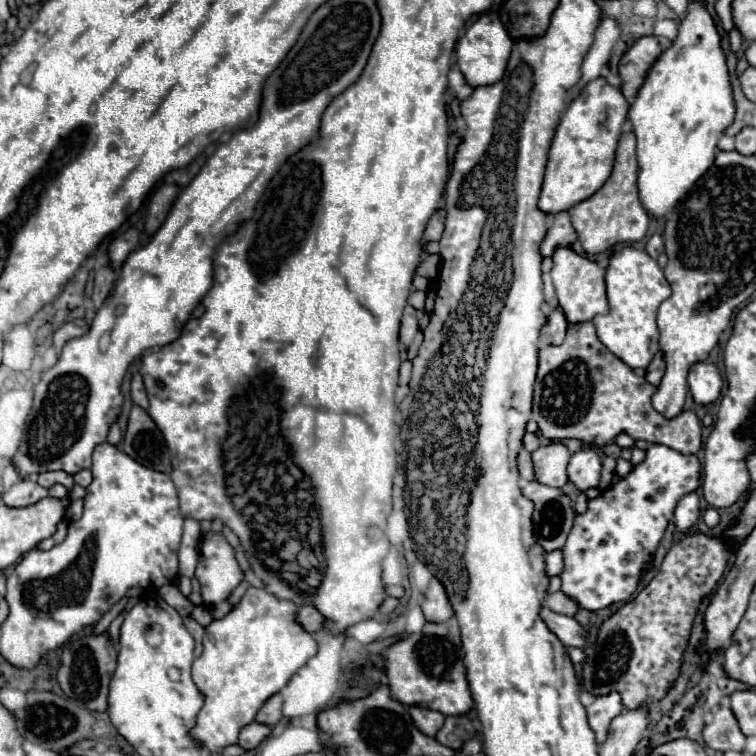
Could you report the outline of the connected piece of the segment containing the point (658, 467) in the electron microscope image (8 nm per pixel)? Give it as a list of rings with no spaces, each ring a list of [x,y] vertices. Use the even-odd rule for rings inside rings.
[[[651,445],[647,449],[647,457],[643,463],[635,465],[635,469],[627,477],[605,489],[599,497],[589,499],[585,513],[575,513],[573,529],[563,547],[565,569],[559,575],[561,591],[567,597],[575,599],[577,605],[587,611],[599,611],[613,603],[627,601],[631,593],[637,589],[641,571],[647,565],[649,557],[655,553],[663,537],[663,531],[667,529],[667,523],[673,517],[677,501],[685,493],[695,491],[697,485],[699,485],[699,461],[695,455],[685,455],[665,445]]]

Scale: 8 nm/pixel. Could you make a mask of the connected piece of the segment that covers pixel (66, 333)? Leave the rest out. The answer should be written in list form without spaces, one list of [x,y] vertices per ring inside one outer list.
[[[65,323],[65,325],[61,325],[61,327],[55,331],[55,335],[53,335],[53,345],[55,345],[57,353],[61,351],[61,347],[63,347],[69,339],[73,339],[73,337],[81,337],[83,333],[85,333],[85,329],[77,327],[75,323]]]

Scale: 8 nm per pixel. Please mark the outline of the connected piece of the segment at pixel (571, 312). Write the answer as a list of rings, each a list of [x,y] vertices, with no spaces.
[[[557,247],[553,253],[551,277],[559,297],[559,305],[563,307],[571,323],[591,321],[595,315],[609,311],[607,295],[605,295],[605,269],[601,269],[597,261],[589,261],[587,257],[581,257],[571,247]]]

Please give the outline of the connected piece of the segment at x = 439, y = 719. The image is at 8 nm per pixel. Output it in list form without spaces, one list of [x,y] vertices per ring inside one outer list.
[[[409,707],[409,713],[413,717],[413,723],[421,729],[421,733],[425,733],[429,737],[435,737],[445,721],[443,713],[427,709],[427,707]]]

